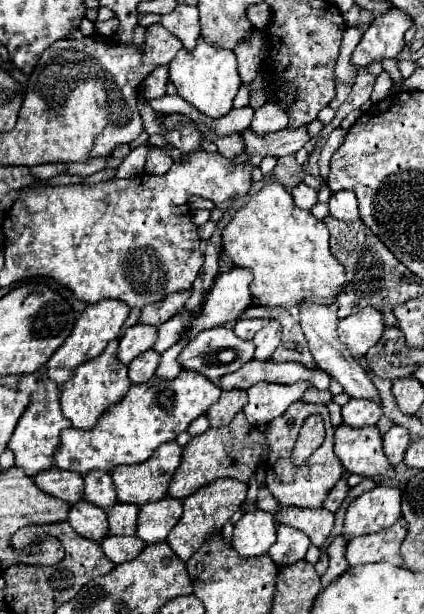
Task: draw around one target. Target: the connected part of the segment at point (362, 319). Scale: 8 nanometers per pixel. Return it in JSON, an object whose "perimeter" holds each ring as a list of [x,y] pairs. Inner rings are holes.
{"perimeter":[[[366,307],[338,323],[338,337],[350,349],[350,353],[360,359],[370,347],[378,343],[384,331],[382,313],[374,307]]]}

